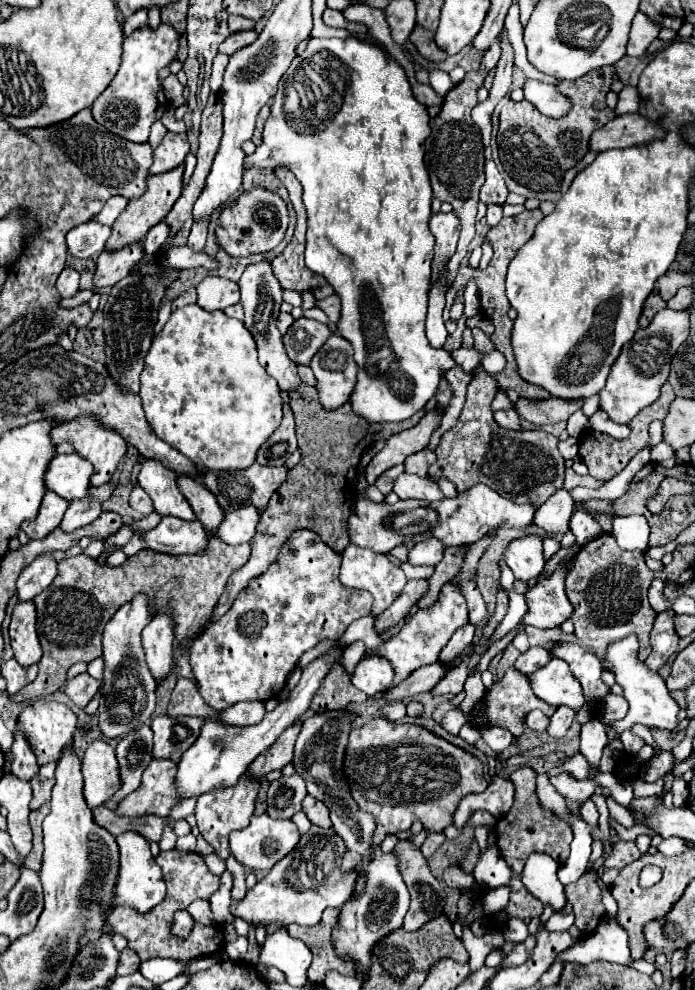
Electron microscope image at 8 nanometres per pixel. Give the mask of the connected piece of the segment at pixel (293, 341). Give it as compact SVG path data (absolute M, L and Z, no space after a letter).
M298 318L284 334L284 348L292 360L308 364L308 360L312 360L314 352L322 348L322 344L328 340L330 334L332 334L330 328L322 322Z

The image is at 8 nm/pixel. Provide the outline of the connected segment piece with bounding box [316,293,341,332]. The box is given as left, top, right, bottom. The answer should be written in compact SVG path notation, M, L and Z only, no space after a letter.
M332 294L331 296L319 300L316 302L316 306L322 309L329 318L329 322L331 324L331 331L336 332L336 325L338 324L338 320L340 320L340 298L337 294Z

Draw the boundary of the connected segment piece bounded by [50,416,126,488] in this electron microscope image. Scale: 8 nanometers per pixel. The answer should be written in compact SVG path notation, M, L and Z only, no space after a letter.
M80 416L80 420L74 420L72 424L62 424L56 430L50 430L50 438L52 438L54 446L62 444L62 442L72 444L74 452L94 466L94 472L90 476L90 488L106 484L112 478L112 474L116 472L118 462L126 454L124 440L120 440L120 436L116 436L116 432L112 432L110 428L104 428L98 420L92 420L92 416Z

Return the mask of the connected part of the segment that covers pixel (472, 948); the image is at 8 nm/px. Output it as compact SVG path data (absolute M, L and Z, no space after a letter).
M464 926L464 946L470 954L470 974L476 972L482 964L484 964L484 958L490 954L492 946L498 946L498 942L494 942L494 936L484 936L484 938L478 938L472 934L470 928Z

